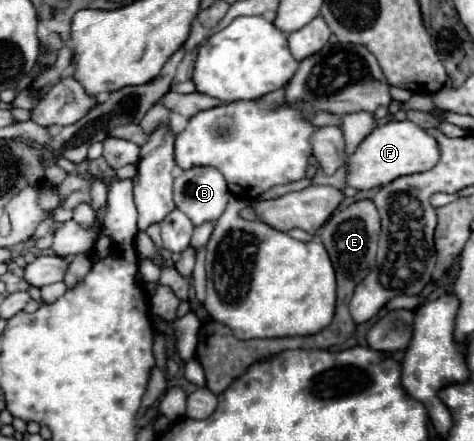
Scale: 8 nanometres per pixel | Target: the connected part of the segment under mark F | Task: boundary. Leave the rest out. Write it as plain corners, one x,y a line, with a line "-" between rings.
389,121
385,125
375,127
345,159
347,175
345,183
353,189
373,189
373,187
383,187
391,183
393,179
401,175
411,175
411,173
421,173
439,161
439,147
437,141
419,125
411,121

